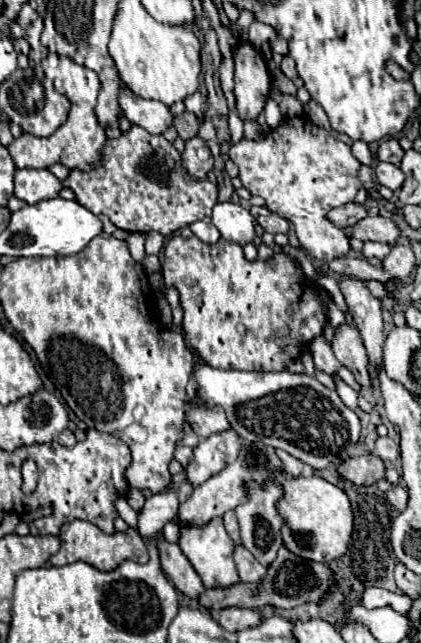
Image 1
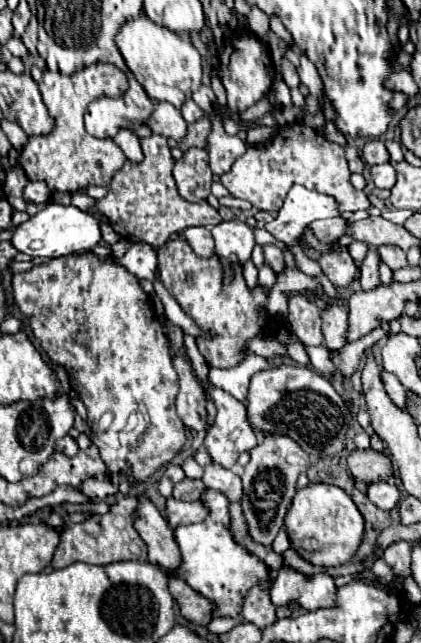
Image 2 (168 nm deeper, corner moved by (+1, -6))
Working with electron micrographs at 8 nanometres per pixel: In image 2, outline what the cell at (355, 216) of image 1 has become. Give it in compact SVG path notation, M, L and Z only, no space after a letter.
M326 218L326 220L316 220L308 226L316 238L324 244L334 244L338 238L344 236L346 232L346 220L344 218Z

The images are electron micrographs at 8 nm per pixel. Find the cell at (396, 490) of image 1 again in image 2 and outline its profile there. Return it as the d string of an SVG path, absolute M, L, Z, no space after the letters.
M372 482L368 484L368 492L366 496L370 498L370 502L382 510L392 510L396 508L398 500L400 500L400 492L396 486L388 484L388 482Z

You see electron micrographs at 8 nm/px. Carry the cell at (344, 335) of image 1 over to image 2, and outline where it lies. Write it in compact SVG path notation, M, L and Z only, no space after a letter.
M326 304L322 310L322 334L328 350L340 350L346 346L346 324L348 312L336 304Z

